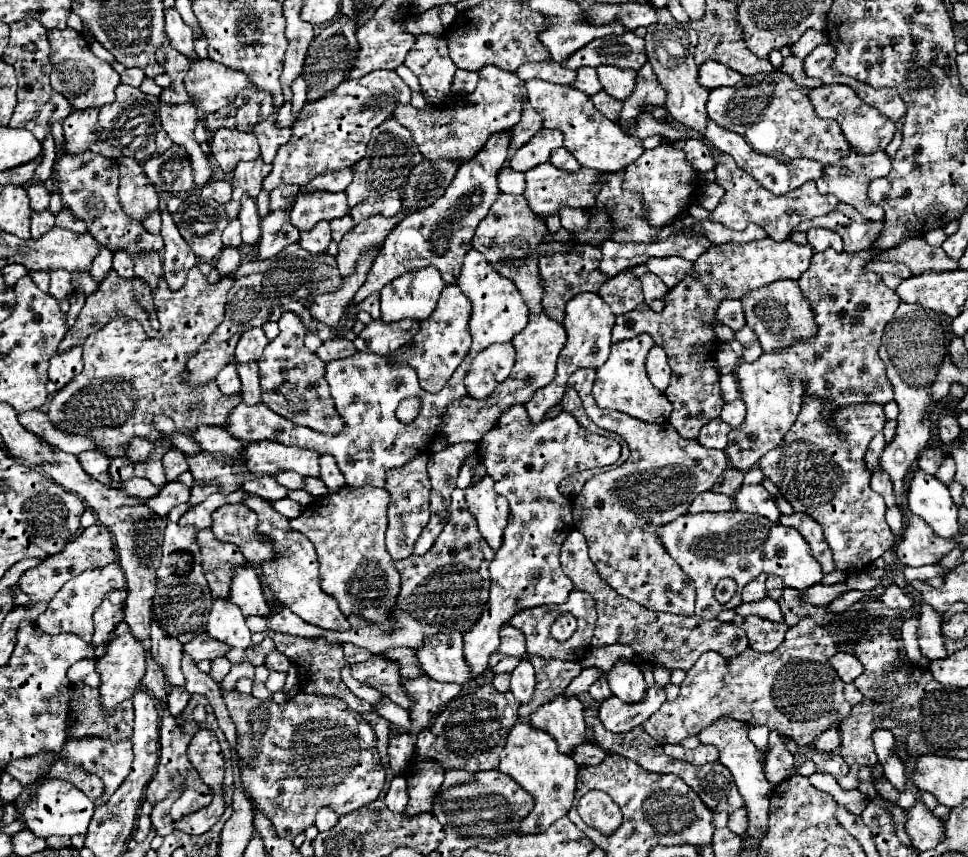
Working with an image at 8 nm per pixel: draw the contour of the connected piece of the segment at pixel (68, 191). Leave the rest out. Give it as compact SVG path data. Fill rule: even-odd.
M86 150L84 154L64 154L56 162L58 182L60 182L60 196L62 204L70 208L78 218L82 218L88 226L88 232L108 250L126 250L130 256L142 250L162 250L164 242L160 236L152 236L140 222L128 220L118 206L118 164L112 158L104 158Z

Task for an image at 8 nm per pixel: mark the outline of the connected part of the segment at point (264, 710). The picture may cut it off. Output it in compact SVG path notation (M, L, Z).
M236 690L224 694L224 702L230 710L230 716L236 724L236 730L238 730L238 756L242 758L240 760L240 782L244 784L246 792L250 794L254 806L258 806L262 812L266 812L266 816L272 820L278 836L282 838L288 838L288 840L294 840L300 832L304 832L310 824L314 824L314 816L316 812L322 808L322 806L332 806L336 810L338 816L342 814L348 814L352 810L358 810L362 804L368 804L372 802L374 798L378 798L382 786L384 786L384 778L386 778L386 772L380 764L380 754L376 750L376 734L372 730L372 726L354 710L350 710L340 698L334 698L334 696L312 696L312 694L296 694L292 700L284 702L284 704L274 704L274 702L260 702L256 700L254 696L250 694L238 694Z

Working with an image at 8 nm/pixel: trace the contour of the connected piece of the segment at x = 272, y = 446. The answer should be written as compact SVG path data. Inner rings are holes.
M248 442L246 458L254 474L276 474L276 470L292 470L302 476L318 476L318 458L314 450L282 446L280 442Z

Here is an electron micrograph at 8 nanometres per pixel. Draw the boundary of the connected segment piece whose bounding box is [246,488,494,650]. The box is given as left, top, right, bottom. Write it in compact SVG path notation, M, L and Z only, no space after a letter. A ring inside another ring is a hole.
M456 488L452 492L452 504L450 504L450 520L436 538L434 546L424 556L408 556L404 560L396 560L394 568L400 572L402 584L400 594L396 596L396 604L392 608L392 624L394 628L390 632L378 630L374 622L368 622L360 614L352 614L350 624L352 628L346 632L330 632L322 630L318 626L312 626L298 618L292 610L282 608L276 614L270 616L248 616L246 626L252 632L286 632L294 636L304 638L316 638L324 636L328 642L352 642L356 646L362 646L366 650L388 650L396 646L408 646L408 648L422 648L426 638L432 638L440 632L468 632L470 626L474 626L484 612L484 606L488 602L488 588L490 588L490 576L488 566L494 560L494 550L490 550L488 542L482 538L478 524L474 522L474 516L468 512L464 490Z

